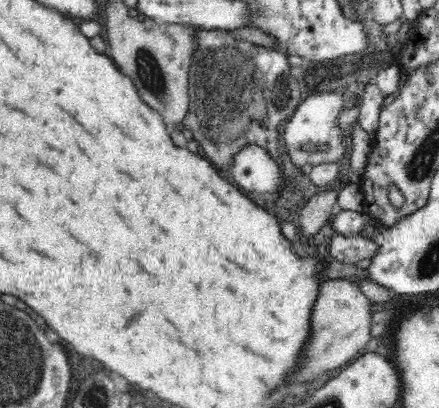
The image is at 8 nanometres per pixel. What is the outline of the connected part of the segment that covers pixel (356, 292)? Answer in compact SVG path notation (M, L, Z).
M337 278L323 282L314 305L312 315L312 336L308 343L307 353L300 363L299 371L293 375L293 381L313 381L317 375L336 367L345 367L353 357L367 347L373 335L371 333L372 313L371 301L361 288L357 280L351 278Z

